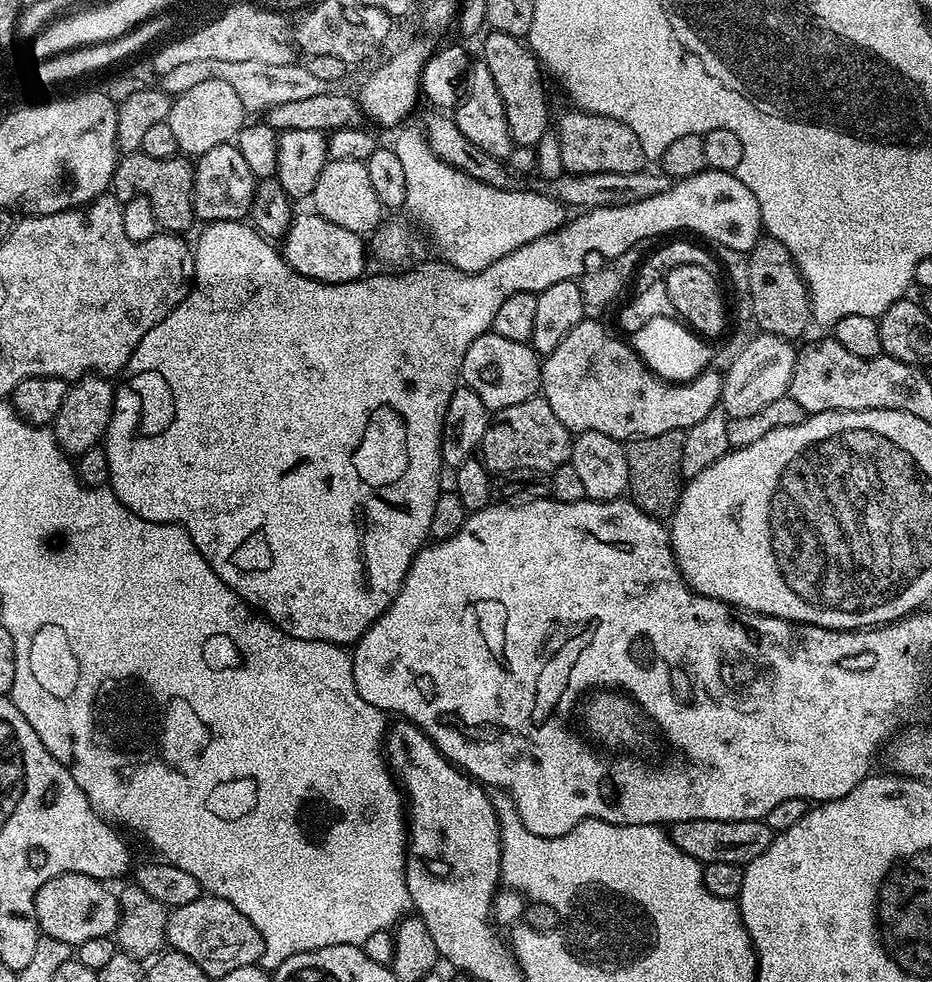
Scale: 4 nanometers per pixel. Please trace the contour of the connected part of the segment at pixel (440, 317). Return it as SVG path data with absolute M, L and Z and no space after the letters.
M705 170L699 172L697 176L675 181L672 187L668 188L662 194L654 194L650 198L642 198L642 202L634 202L626 206L590 208L581 211L578 216L580 217L577 220L573 220L573 218L569 219L563 227L556 231L547 233L536 241L526 242L525 245L518 246L512 253L498 258L488 269L484 269L477 274L466 273L452 267L448 263L438 262L438 264L420 264L417 268L409 267L407 270L396 270L393 271L396 272L393 276L371 276L371 274L368 274L359 280L346 282L345 284L327 284L326 282L318 282L314 278L306 278L302 274L298 274L285 262L283 251L273 241L261 236L252 227L251 223L241 222L240 220L213 219L211 222L208 222L212 224L206 225L201 230L196 244L194 240L196 274L191 292L189 292L188 297L177 308L170 310L170 314L166 314L166 318L162 318L162 322L158 322L158 326L154 326L154 330L150 330L146 334L146 338L142 338L142 342L138 342L134 354L130 354L128 364L124 367L124 371L119 377L119 380L121 379L120 384L118 380L118 383L115 385L116 397L114 398L114 406L112 407L112 417L108 423L108 434L102 441L102 446L106 450L106 458L110 462L110 478L108 479L108 483L112 493L138 518L149 520L155 524L179 524L181 528L184 528L186 534L190 534L190 538L194 542L196 549L203 554L206 562L214 570L214 574L218 574L218 578L222 578L224 585L230 591L236 593L245 604L255 609L257 613L263 614L269 625L279 628L284 635L302 638L306 642L315 642L318 644L334 644L337 646L355 645L356 641L362 638L362 634L366 634L368 627L388 609L390 602L394 602L394 598L398 594L398 590L410 570L413 558L420 553L421 548L425 547L426 541L429 539L429 537L427 538L428 531L432 528L432 519L436 516L436 503L440 500L440 470L442 471L440 442L443 438L443 422L446 418L447 407L450 405L451 395L454 394L458 381L461 379L466 350L470 350L470 342L474 342L491 329L494 322L494 314L498 314L498 306L502 306L502 302L506 302L506 298L510 298L510 294L518 294L519 292L537 293L546 290L546 286L554 286L554 282L576 280L584 275L586 271L584 263L587 262L588 256L604 256L600 258L610 261L618 258L618 254L626 254L626 250L630 250L630 246L648 242L651 236L664 236L667 232L680 234L683 233L680 231L685 228L688 232L697 232L698 235L712 240L711 243L713 245L721 244L722 246L730 246L733 250L749 253L755 246L756 240L762 235L758 202L754 198L754 194L750 194L750 190L746 190L744 183L731 172Z

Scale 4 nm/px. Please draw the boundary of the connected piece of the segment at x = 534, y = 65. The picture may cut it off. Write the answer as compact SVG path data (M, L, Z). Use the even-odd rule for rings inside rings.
M489 31L487 35L484 40L482 62L486 70L490 70L490 75L494 78L494 86L498 86L498 94L502 94L506 122L510 126L513 145L535 149L536 143L550 132L548 96L544 93L545 73L542 71L542 65L532 55L527 43L521 42L517 37L494 31Z

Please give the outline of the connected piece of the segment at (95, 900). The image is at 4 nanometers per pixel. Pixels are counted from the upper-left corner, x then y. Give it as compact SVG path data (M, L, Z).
M58 874L58 878L50 878L36 892L36 921L41 933L47 939L66 942L75 946L82 942L90 942L90 938L112 936L120 921L120 901L115 891L111 892L109 885L102 880L95 880L86 874Z

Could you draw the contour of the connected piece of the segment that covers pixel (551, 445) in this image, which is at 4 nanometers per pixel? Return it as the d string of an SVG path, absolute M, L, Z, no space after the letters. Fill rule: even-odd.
M537 394L526 402L506 406L501 412L495 413L478 452L484 467L492 474L551 474L558 466L571 461L573 441L573 433L562 426L562 422L558 422L554 410L550 410L550 402L546 402L543 395Z

